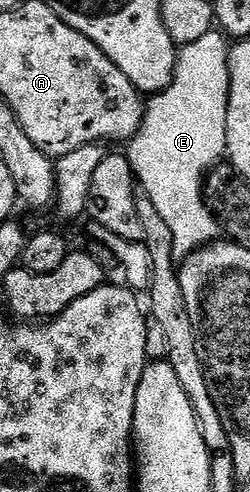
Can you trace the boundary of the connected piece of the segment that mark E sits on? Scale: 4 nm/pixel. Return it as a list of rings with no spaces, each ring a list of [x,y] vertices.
[[[220,32],[179,47],[171,82],[147,99],[140,130],[126,146],[138,186],[149,194],[170,228],[176,260],[204,249],[218,234],[216,217],[204,203],[204,179],[228,153],[229,49],[229,39]]]

